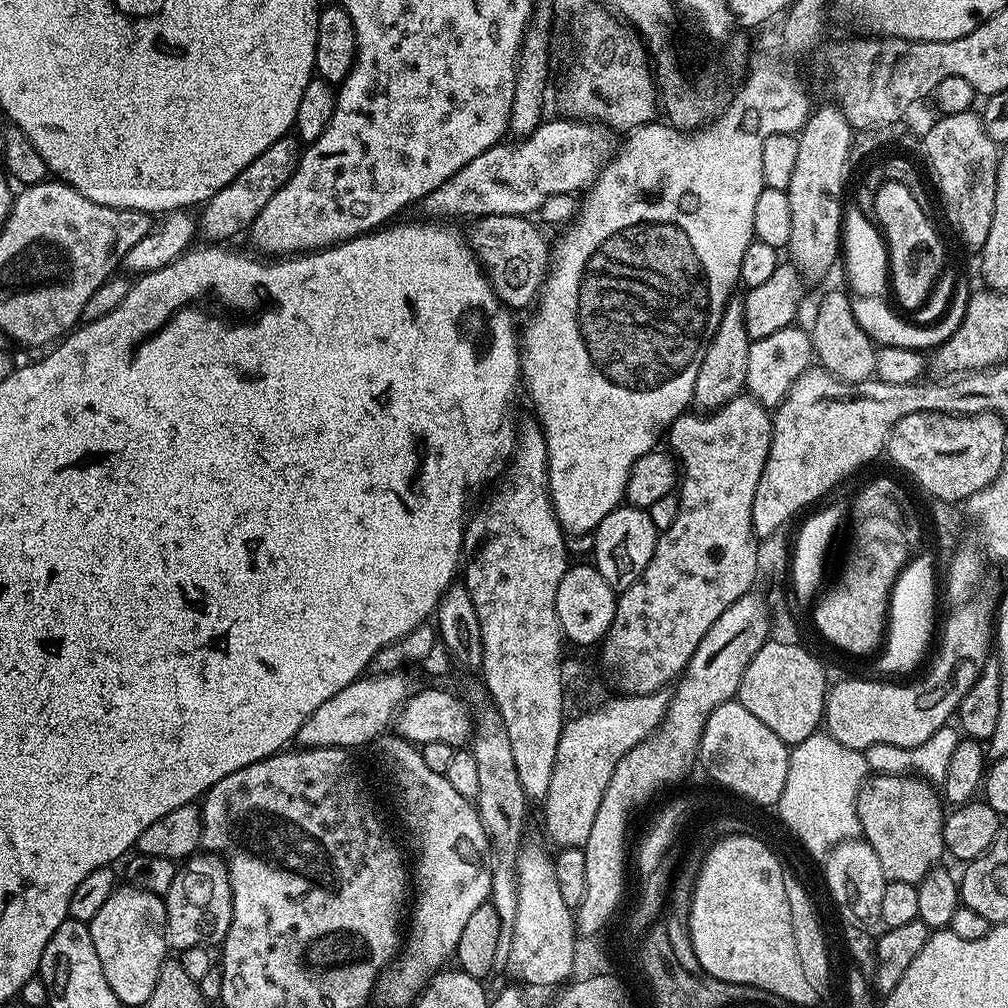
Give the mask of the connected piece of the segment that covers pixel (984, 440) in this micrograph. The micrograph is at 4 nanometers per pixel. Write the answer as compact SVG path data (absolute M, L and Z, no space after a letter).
M991 410L975 414L953 414L951 412L906 414L906 418L902 418L892 427L886 452L887 455L892 455L893 462L902 471L909 472L929 492L929 497L964 502L969 496L978 494L978 490L990 486L990 482L994 482L997 474L1002 470L1002 462L1006 459L1004 428L1006 428L1005 421Z

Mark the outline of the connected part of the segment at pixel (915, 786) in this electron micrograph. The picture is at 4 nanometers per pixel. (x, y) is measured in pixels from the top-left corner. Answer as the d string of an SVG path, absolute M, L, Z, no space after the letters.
M904 778L893 784L896 785L892 789L861 793L858 800L860 829L863 839L874 850L874 854L878 854L878 862L882 862L885 881L919 885L929 879L928 871L939 862L940 855L945 855L946 812L940 809L941 799L926 790L927 785L921 779Z

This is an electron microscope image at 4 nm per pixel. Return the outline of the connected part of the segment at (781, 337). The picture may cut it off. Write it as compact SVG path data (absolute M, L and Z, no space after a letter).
M796 327L774 330L774 334L766 334L766 338L758 338L750 343L750 358L746 358L746 390L769 410L780 407L800 375L814 364L813 337Z

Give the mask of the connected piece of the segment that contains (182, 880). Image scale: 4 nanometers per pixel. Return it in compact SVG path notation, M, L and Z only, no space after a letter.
M216 858L196 859L189 859L182 870L177 871L174 882L170 882L170 890L162 897L166 910L164 937L169 949L176 954L191 948L223 945L232 921L232 887L225 865Z

